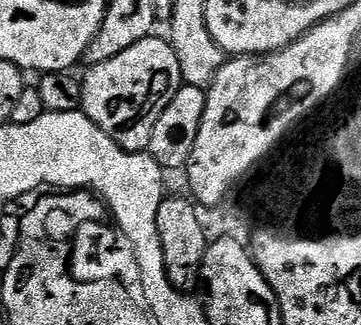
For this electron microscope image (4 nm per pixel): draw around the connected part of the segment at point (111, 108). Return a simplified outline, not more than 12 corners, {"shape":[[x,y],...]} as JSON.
{"shape":[[167,38],[88,67],[82,110],[147,152],[182,86]]}

